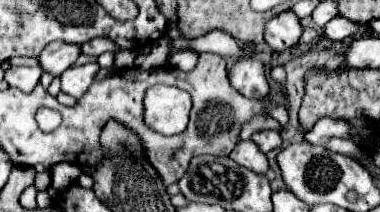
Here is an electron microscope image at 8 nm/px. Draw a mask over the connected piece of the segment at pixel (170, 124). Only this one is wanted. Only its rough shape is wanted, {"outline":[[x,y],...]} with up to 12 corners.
{"outline":[[153,86],[145,122],[165,136],[187,128],[191,96]]}

